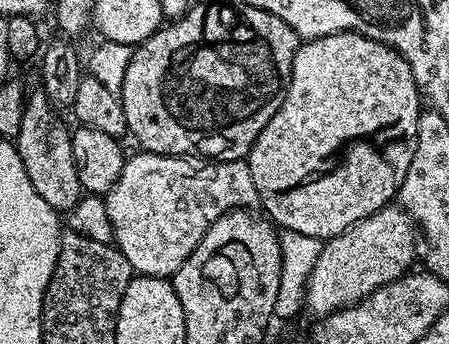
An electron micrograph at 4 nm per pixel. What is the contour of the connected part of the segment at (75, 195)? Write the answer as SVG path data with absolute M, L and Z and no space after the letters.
M42 91L31 92L26 99L24 115L20 119L20 131L16 138L18 154L36 187L36 195L48 203L51 211L69 211L74 209L84 196L84 190L74 162L71 126L66 126L60 113L50 105Z

